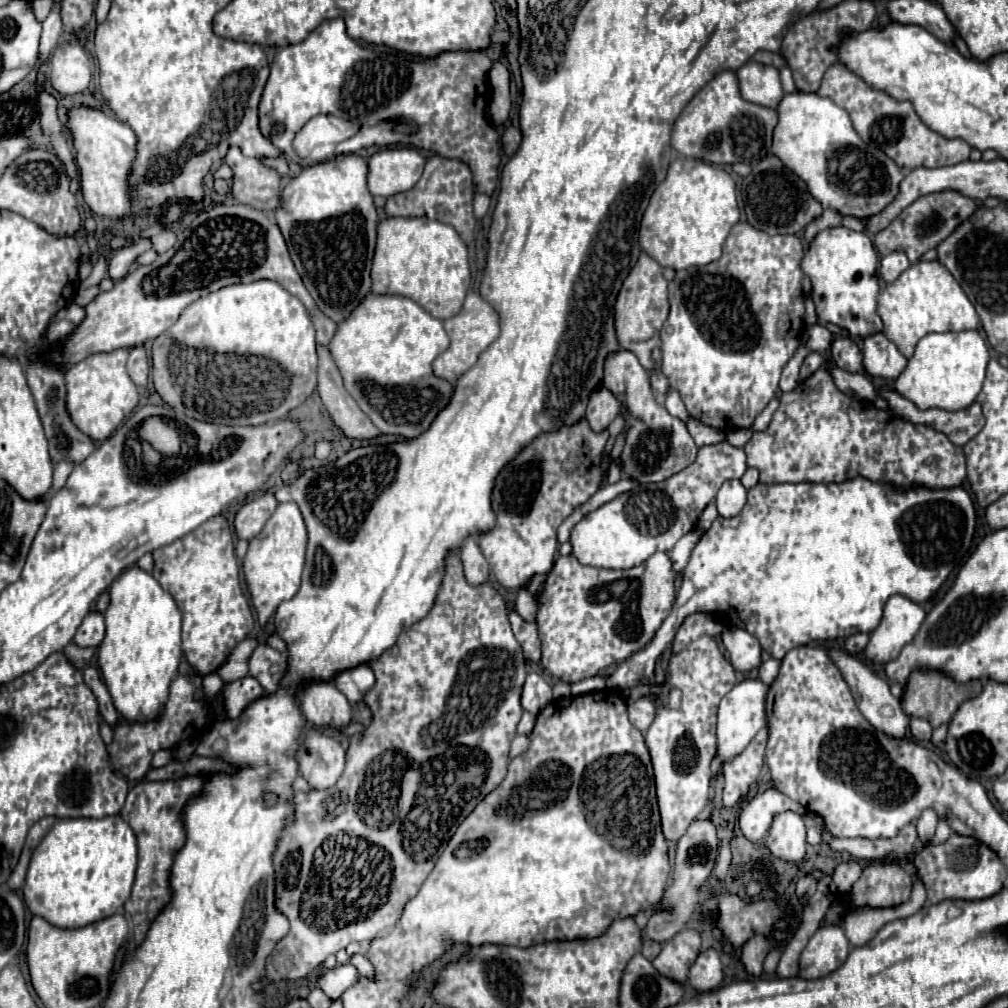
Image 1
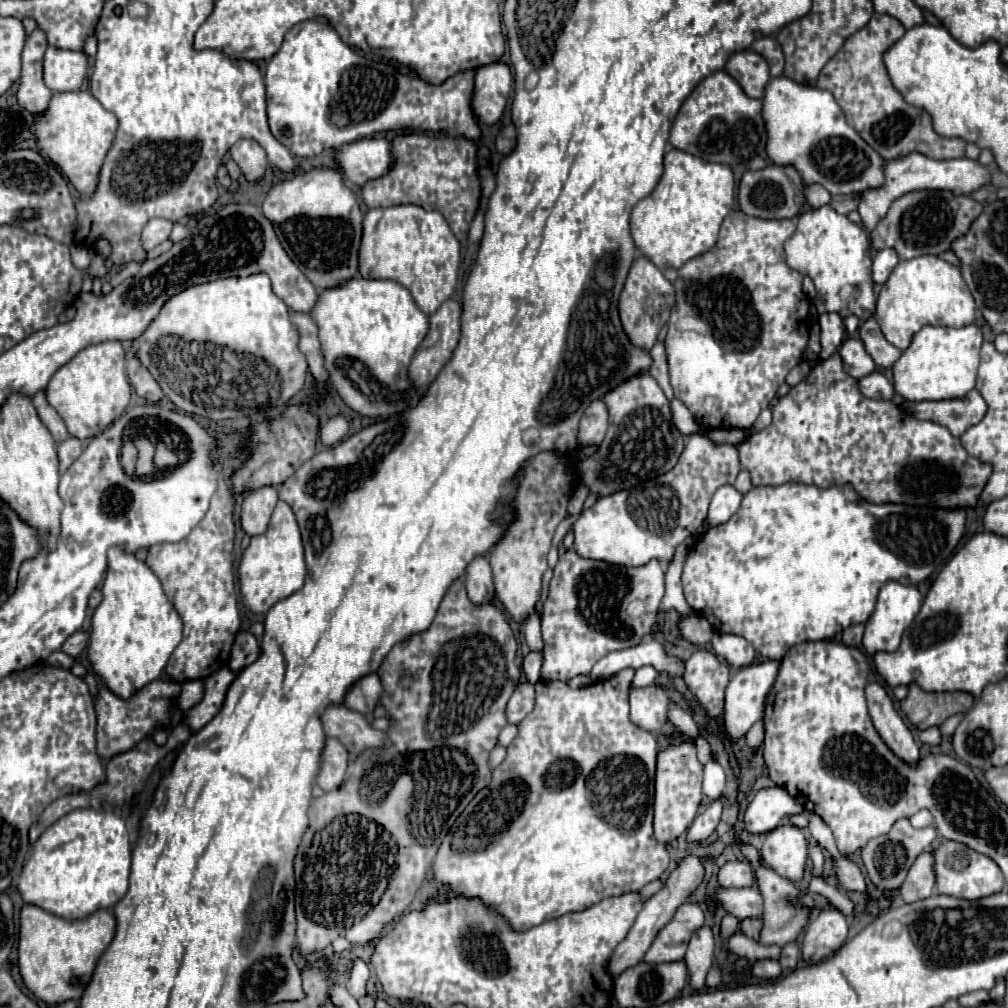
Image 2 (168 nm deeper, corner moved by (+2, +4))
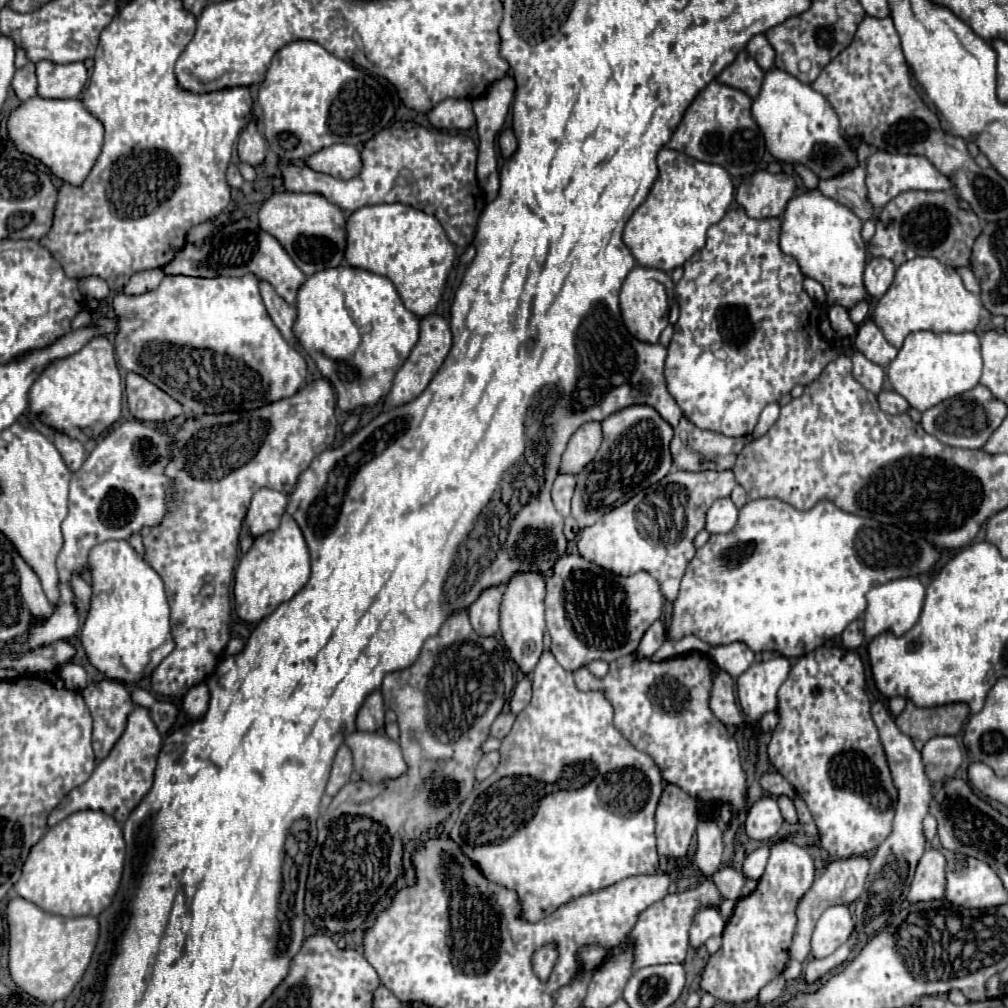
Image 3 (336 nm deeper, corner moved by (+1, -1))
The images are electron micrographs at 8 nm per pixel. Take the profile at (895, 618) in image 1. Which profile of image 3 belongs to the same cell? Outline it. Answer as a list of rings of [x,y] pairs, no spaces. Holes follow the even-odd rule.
[[[897,578],[871,588],[867,592],[867,610],[863,614],[865,638],[873,640],[875,636],[887,630],[891,630],[895,636],[903,636],[919,620],[923,598],[925,598],[925,586],[919,582],[919,578]]]

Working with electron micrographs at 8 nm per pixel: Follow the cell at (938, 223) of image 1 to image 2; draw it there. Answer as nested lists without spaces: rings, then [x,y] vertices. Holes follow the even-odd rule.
[[[912,191],[892,203],[888,215],[870,233],[874,249],[896,249],[900,259],[920,255],[938,255],[950,249],[950,243],[964,235],[970,223],[980,215],[982,203],[968,195],[954,195],[950,191]]]

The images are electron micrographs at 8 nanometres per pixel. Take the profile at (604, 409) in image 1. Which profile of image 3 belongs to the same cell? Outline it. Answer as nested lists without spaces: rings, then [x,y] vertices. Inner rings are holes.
[[[585,422],[569,440],[569,446],[561,460],[561,474],[579,474],[585,464],[593,460],[601,446],[601,424],[599,422]]]

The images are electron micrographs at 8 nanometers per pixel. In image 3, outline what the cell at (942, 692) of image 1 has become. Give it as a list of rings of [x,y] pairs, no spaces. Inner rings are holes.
[[[907,702],[905,710],[895,718],[901,732],[915,740],[915,748],[921,750],[925,740],[933,736],[957,736],[963,728],[963,722],[969,716],[967,704],[949,704],[939,708],[917,708],[913,702]]]

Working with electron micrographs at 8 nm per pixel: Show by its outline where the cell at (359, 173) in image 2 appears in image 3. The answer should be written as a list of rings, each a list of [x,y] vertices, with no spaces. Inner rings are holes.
[[[333,144],[309,156],[305,164],[313,168],[315,172],[323,172],[341,180],[349,180],[349,178],[355,178],[361,170],[361,154],[355,146]]]

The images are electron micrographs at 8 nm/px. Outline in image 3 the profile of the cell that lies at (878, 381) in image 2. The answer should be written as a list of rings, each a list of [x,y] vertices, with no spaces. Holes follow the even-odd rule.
[[[881,392],[879,396],[877,396],[877,400],[879,400],[879,408],[883,410],[883,412],[887,412],[887,414],[905,414],[907,410],[909,410],[909,402],[903,398],[903,396],[899,396],[897,392]]]

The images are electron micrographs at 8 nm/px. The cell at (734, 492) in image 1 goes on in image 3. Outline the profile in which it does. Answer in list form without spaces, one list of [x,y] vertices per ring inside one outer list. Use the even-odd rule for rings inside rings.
[[[731,498],[717,500],[707,510],[707,530],[709,534],[727,534],[737,524],[737,506],[731,502]]]

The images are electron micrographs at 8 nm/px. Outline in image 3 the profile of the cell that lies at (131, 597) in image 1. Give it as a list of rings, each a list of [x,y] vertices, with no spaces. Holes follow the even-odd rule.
[[[127,540],[97,544],[89,552],[89,576],[93,596],[81,630],[87,658],[105,676],[129,686],[137,684],[175,648],[163,580]]]

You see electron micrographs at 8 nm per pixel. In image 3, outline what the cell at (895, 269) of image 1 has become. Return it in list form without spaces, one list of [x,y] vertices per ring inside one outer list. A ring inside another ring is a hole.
[[[871,258],[863,274],[863,284],[865,284],[867,294],[881,298],[887,292],[889,284],[893,282],[893,274],[895,274],[895,266],[891,260]]]

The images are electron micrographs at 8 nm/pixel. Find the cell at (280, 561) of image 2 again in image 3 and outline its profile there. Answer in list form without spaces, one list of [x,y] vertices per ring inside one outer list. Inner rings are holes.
[[[285,514],[281,526],[273,532],[255,538],[251,550],[241,558],[235,572],[235,612],[245,622],[259,622],[269,616],[279,604],[291,600],[309,580],[309,550],[299,524]]]

